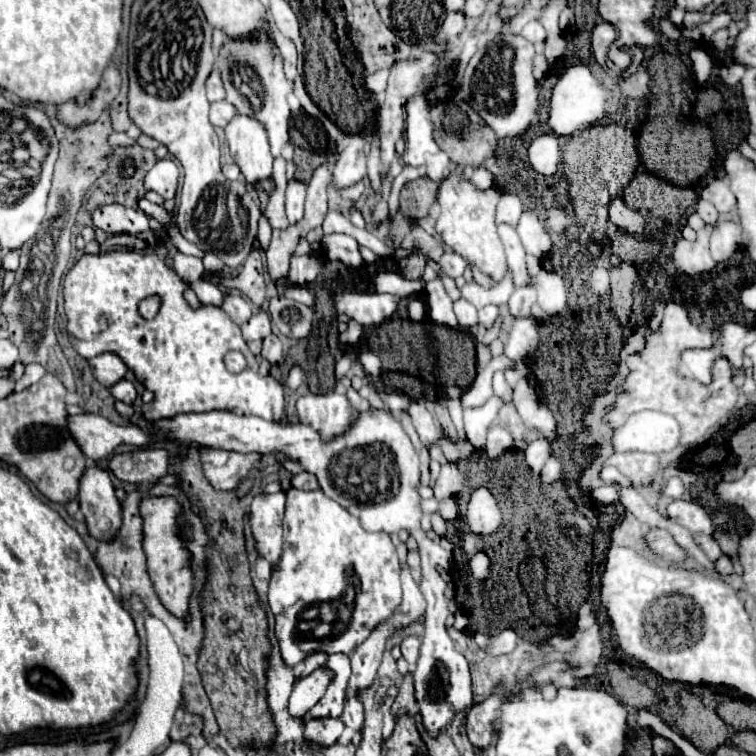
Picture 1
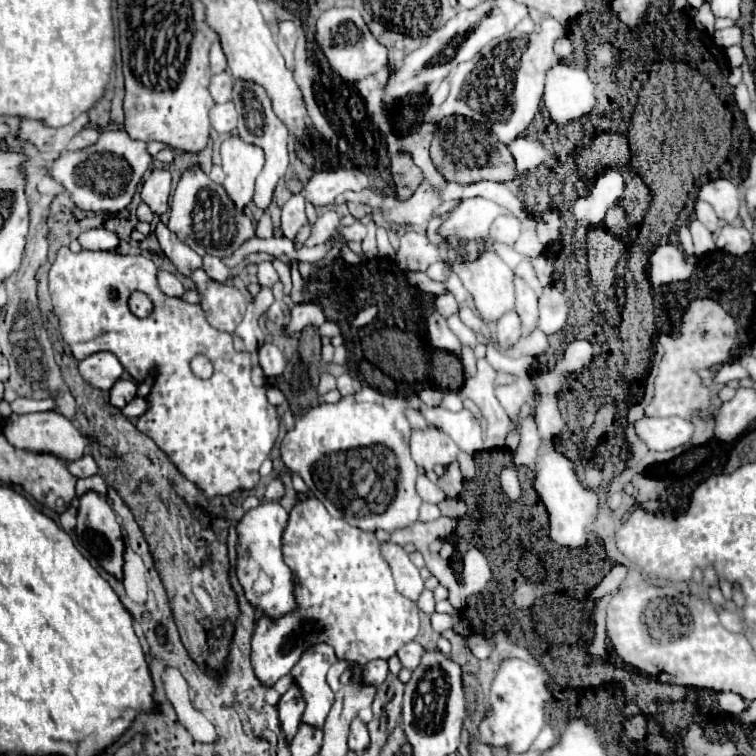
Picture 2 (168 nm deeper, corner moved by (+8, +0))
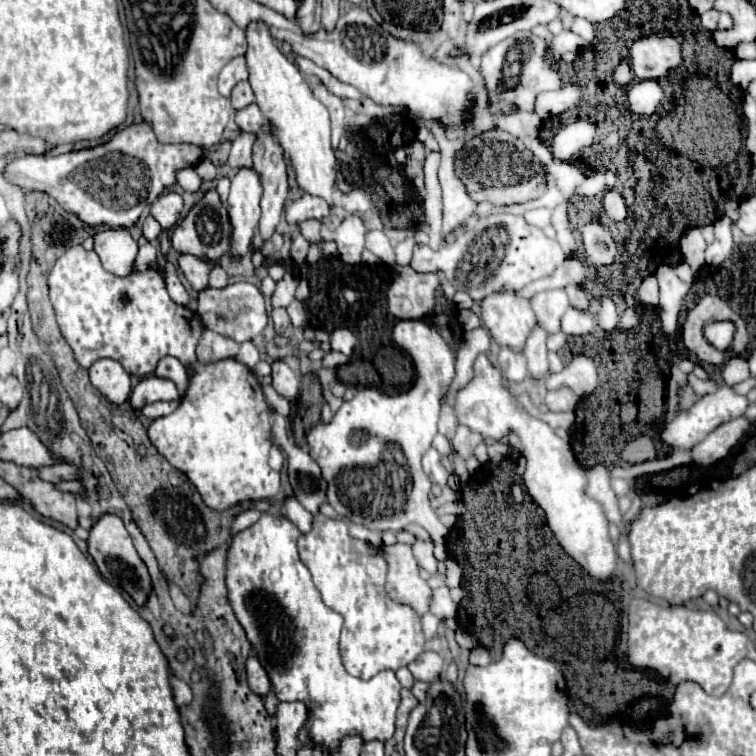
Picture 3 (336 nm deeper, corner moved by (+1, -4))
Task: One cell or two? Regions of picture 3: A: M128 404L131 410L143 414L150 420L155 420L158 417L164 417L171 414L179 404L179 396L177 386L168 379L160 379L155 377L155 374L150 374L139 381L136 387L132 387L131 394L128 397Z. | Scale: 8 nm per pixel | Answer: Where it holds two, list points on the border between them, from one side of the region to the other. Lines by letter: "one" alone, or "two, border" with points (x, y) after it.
A: two, border (178, 399), (148, 402), (137, 411)

